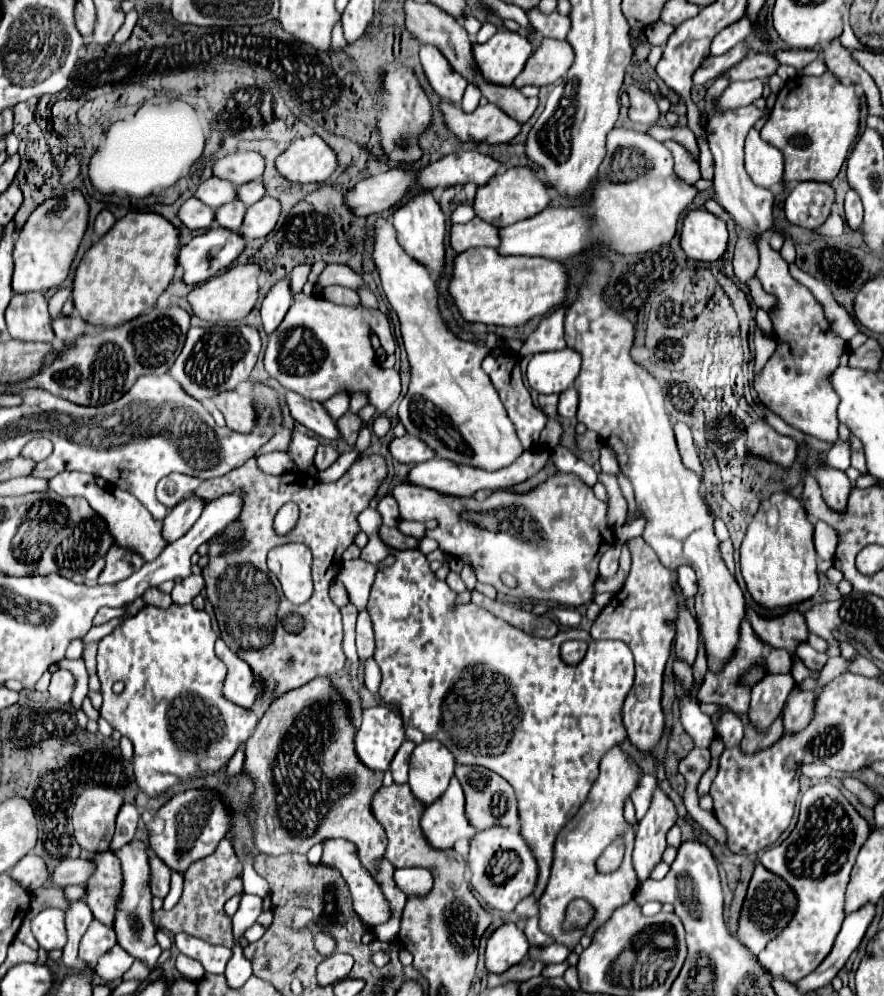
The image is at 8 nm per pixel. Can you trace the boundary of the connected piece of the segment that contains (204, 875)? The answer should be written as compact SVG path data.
M221 840L219 848L211 856L193 862L193 866L185 872L185 888L183 888L183 894L181 894L177 906L171 910L153 912L153 922L159 928L171 930L173 934L185 932L185 934L201 938L209 944L219 944L219 946L231 948L233 946L231 918L225 914L223 904L231 896L235 896L243 890L241 874L243 874L243 866L241 866L237 854L233 852L231 842Z

